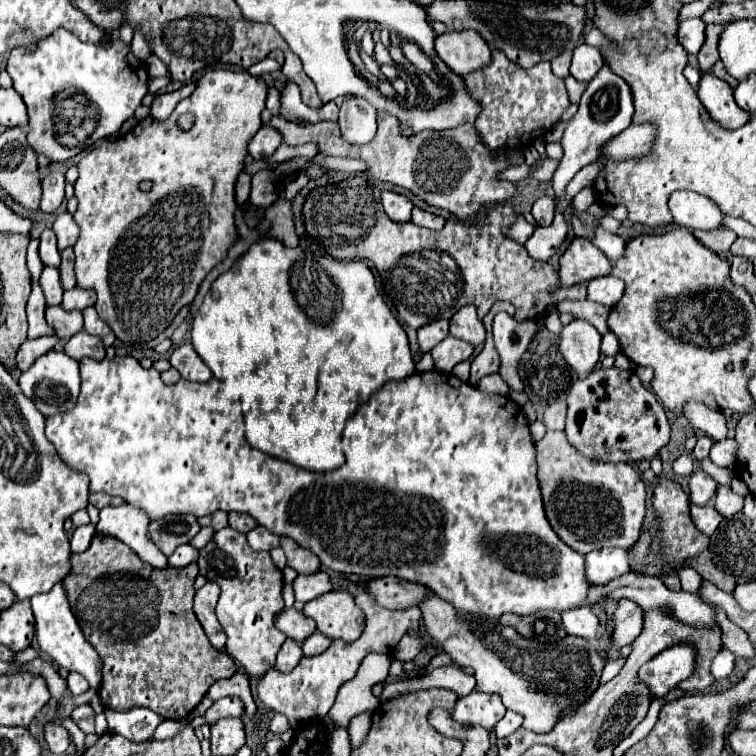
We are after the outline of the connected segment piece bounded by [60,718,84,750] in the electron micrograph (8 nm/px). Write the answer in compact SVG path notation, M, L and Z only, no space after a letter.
M66 718L66 720L62 720L60 722L64 728L68 728L68 732L74 736L74 744L76 744L76 748L80 750L82 746L84 746L84 732L76 726L76 722L72 720L72 718Z

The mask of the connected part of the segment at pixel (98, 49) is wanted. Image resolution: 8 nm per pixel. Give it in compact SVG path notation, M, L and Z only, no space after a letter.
M60 28L38 40L34 52L26 52L24 46L18 46L10 52L6 72L12 78L12 88L22 96L28 108L28 144L36 154L44 154L52 162L64 162L86 152L98 140L112 136L128 118L134 116L134 110L140 106L148 92L148 68L146 62L132 54L130 44L124 44L116 32L108 34L112 40L102 46L80 42L76 34Z

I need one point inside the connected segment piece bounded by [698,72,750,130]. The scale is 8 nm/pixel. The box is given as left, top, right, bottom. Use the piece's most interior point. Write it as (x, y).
(716, 95)

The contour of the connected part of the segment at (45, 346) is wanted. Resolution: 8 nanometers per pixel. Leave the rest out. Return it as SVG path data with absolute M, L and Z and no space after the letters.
M40 336L40 338L34 338L34 340L26 340L18 350L16 366L22 372L28 370L28 366L32 366L38 356L46 354L48 350L52 350L56 342L58 342L58 336Z

